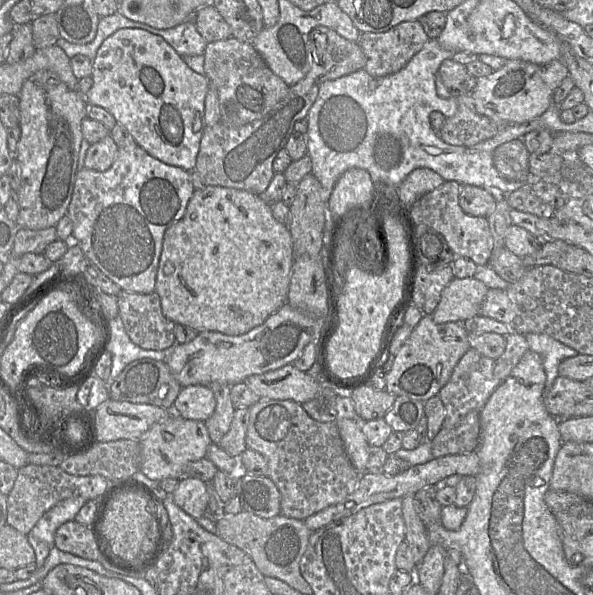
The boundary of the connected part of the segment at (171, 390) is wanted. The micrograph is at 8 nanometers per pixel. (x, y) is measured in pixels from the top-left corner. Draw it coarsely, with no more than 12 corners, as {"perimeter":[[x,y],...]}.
{"perimeter":[[162,360],[129,363],[109,386],[116,401],[172,409],[182,386]]}

